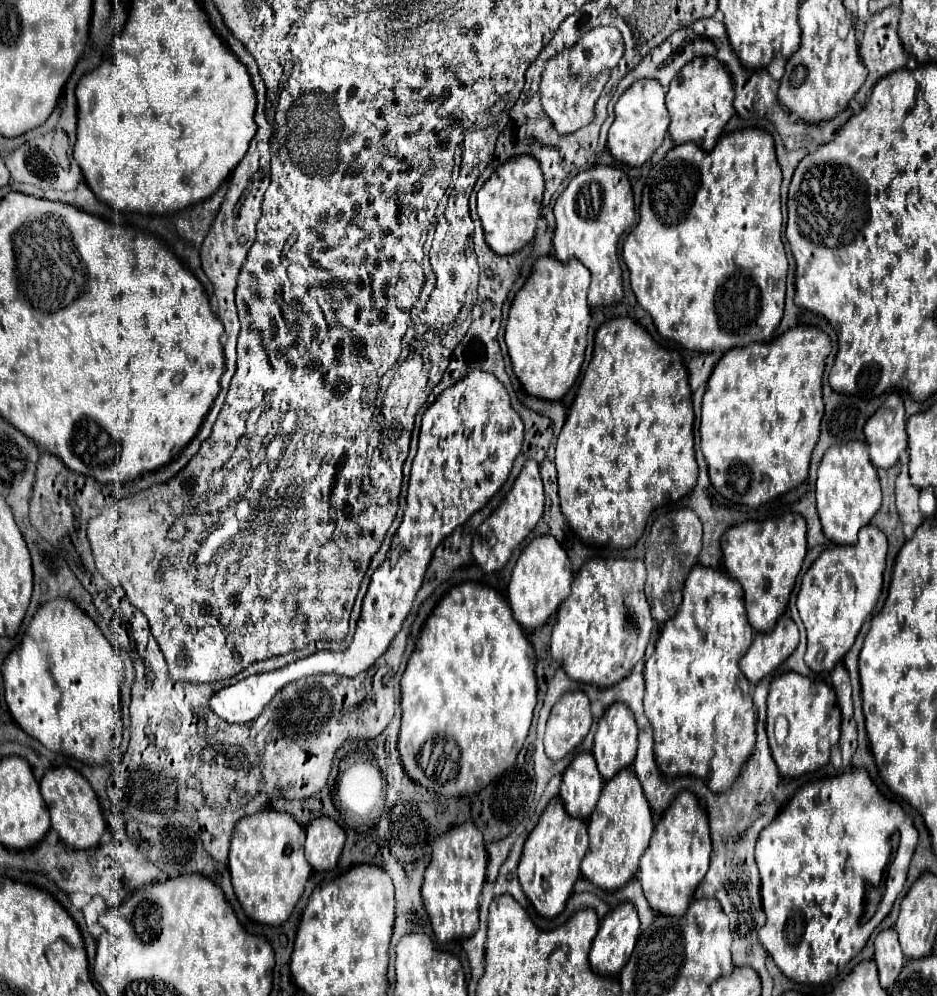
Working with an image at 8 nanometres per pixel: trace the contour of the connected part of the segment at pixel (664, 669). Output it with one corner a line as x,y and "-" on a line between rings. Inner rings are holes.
695,565
693,571
689,573
687,581
685,581
685,589
683,589
683,603
679,607
679,611
675,613
673,619
669,619
661,631
661,637
655,645
653,655
645,661
645,713
651,721
653,727
653,735
655,735
655,759
657,759
657,767
661,771
663,777
699,777
707,783
707,787
711,787
713,791
729,791
731,785
735,783
737,775
741,773
743,765
747,763
749,755
753,753
755,747
755,721
757,721
757,711
753,707
753,699
749,695
749,681
743,675
743,671
739,669
739,661
741,657
747,653
749,645
753,641
753,627
747,621
747,611
745,611
745,595
743,595
743,587
739,581
731,581
731,577
716,569
709,567
701,567

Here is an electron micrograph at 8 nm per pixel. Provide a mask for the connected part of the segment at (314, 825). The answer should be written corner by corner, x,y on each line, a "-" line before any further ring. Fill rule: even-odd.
319,817
307,825
305,857
315,871
331,871
343,851
345,831
331,819

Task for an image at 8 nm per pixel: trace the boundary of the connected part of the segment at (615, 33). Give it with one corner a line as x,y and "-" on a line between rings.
595,27
575,47
547,63
541,79
541,103
559,133
573,133
595,119
595,103
613,67
623,57
623,47
623,35
617,27

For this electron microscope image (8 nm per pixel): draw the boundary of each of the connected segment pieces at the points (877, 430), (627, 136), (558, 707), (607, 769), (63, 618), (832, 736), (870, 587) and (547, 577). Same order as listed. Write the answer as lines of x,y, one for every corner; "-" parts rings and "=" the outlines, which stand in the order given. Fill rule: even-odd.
891,393
869,419
865,425
865,437
875,467
889,469
899,461
907,449
907,431
903,401
897,393
=
641,79
633,83
633,87
629,87
615,103
615,121
609,129
607,149
615,161
629,167
641,167
663,143
667,127
669,111
665,107
665,89
659,83
653,83
653,79
=
583,691
565,693
551,709
545,731
545,753
559,761
573,751
589,733
593,723
589,711
589,697
=
613,703
599,719
593,757
605,781
629,767
637,751
637,725
633,713
623,703
=
53,599
35,613
21,645
11,651
1,671
5,701
13,721
49,751
71,755
81,763
105,765
109,755
121,745
123,719
119,707
119,687
125,677
123,663
99,627
75,603
69,603
69,599
=
795,671
777,675
771,681
767,697
767,735
773,761
777,763
777,769
783,777
799,777
807,771
815,771
827,765
831,749
839,743
841,735
841,709
837,709
831,687
825,691
823,685
819,687
813,679
803,677
-
777,715
785,715
789,721
789,735
783,743
777,743
773,737
773,723
=
865,525
855,545
825,549
803,575
797,595
797,609
807,629
805,663
815,671
831,671
851,649
865,619
873,613
883,587
887,539
881,529
=
551,535
535,537
519,555
511,573
511,583
507,587
509,605
511,609
515,609
517,623
521,623
525,631
533,631
541,627
569,597
571,581
573,581
571,561
565,549
557,543
557,539

